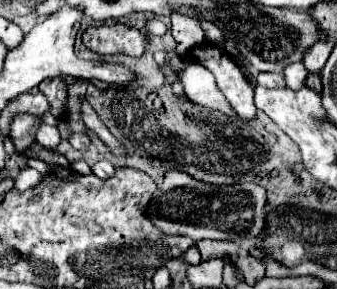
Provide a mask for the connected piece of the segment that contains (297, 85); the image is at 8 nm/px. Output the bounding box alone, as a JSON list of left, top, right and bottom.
[285,63,307,89]

